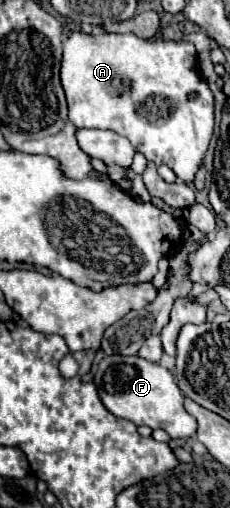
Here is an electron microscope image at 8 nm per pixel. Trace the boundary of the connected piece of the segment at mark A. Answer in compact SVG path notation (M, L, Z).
M96 26L91 34L73 32L63 42L61 84L69 106L69 120L77 128L113 130L153 160L157 166L167 164L179 180L191 184L203 162L213 134L213 94L207 82L197 74L197 52L191 42L143 40L131 33L108 33Z

